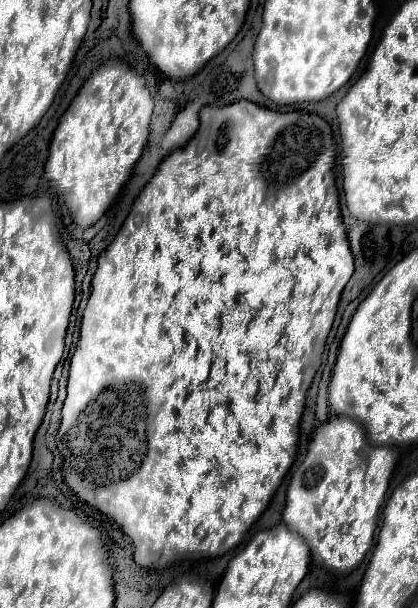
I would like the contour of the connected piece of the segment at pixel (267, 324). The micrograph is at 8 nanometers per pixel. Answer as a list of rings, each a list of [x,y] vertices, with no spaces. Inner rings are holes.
[[[239,100],[233,102],[229,106],[205,106],[199,112],[199,134],[195,138],[191,138],[183,148],[177,148],[175,152],[171,152],[157,168],[155,176],[147,182],[147,186],[141,190],[141,194],[137,196],[137,200],[131,206],[129,216],[125,218],[119,234],[115,236],[115,240],[111,242],[111,246],[105,250],[105,256],[99,258],[99,266],[97,272],[93,276],[93,292],[89,296],[89,302],[85,306],[83,312],[83,322],[81,322],[81,336],[79,336],[79,344],[75,348],[75,354],[71,358],[71,368],[69,368],[69,382],[67,382],[67,398],[61,410],[61,426],[57,432],[57,448],[63,456],[63,478],[67,482],[67,486],[87,504],[95,506],[97,510],[101,510],[103,514],[107,514],[109,518],[113,518],[121,530],[131,538],[133,546],[135,546],[135,562],[143,568],[151,568],[151,570],[163,570],[165,566],[179,560],[181,556],[187,554],[187,557],[193,555],[199,556],[199,560],[216,559],[223,556],[225,552],[233,550],[245,536],[245,532],[249,530],[249,526],[261,516],[261,512],[267,508],[269,500],[273,498],[275,490],[279,488],[283,476],[287,474],[287,470],[293,464],[295,452],[297,452],[297,440],[299,440],[299,420],[305,408],[305,394],[313,382],[313,376],[317,374],[319,366],[321,366],[321,354],[325,350],[325,342],[327,342],[327,334],[333,326],[335,320],[335,312],[337,312],[337,302],[341,296],[341,290],[345,288],[345,284],[349,282],[351,274],[353,274],[353,254],[349,250],[349,240],[345,234],[345,226],[343,226],[343,218],[341,218],[341,210],[339,210],[339,192],[335,186],[335,144],[333,144],[333,136],[331,136],[331,126],[319,118],[317,114],[309,114],[309,112],[275,112],[263,106],[257,106],[253,102],[247,100]]]

